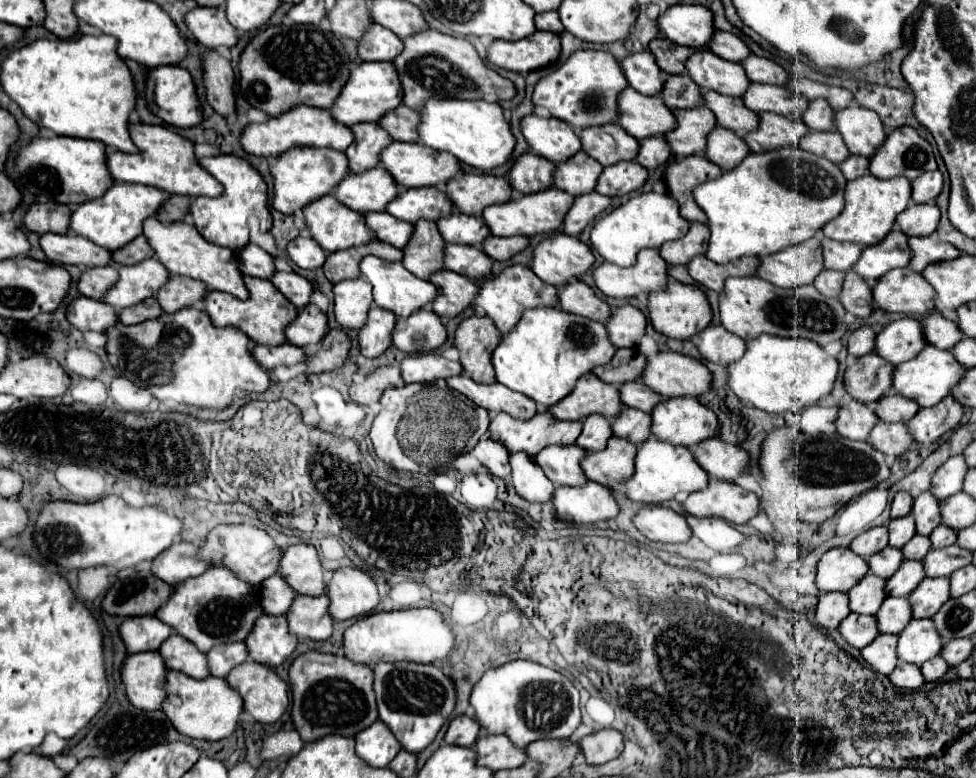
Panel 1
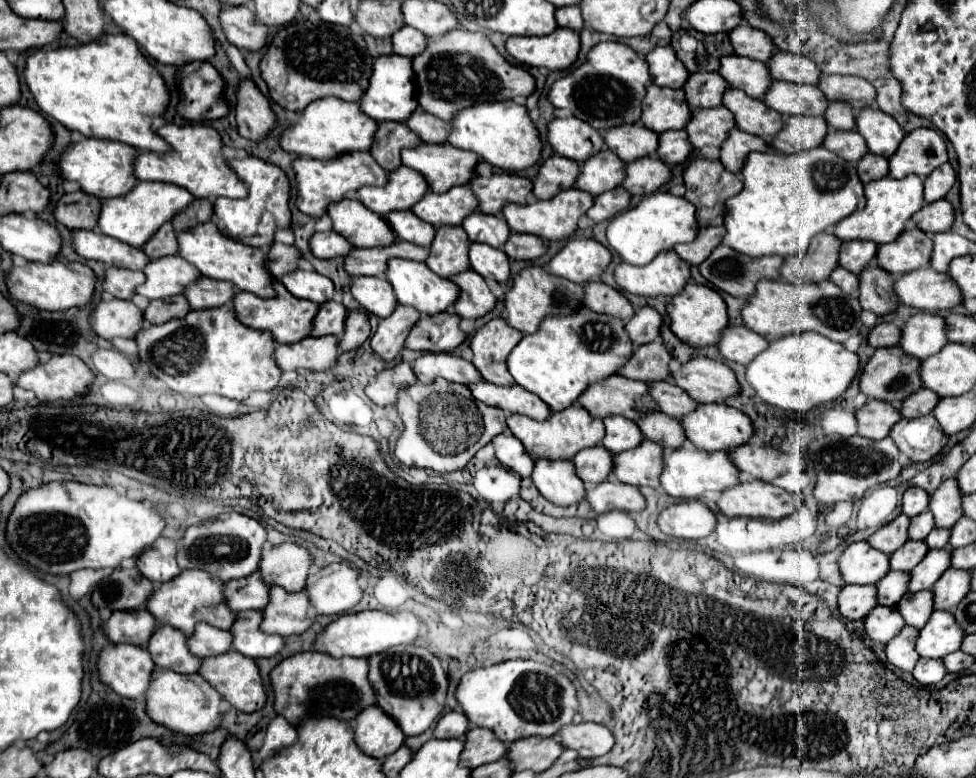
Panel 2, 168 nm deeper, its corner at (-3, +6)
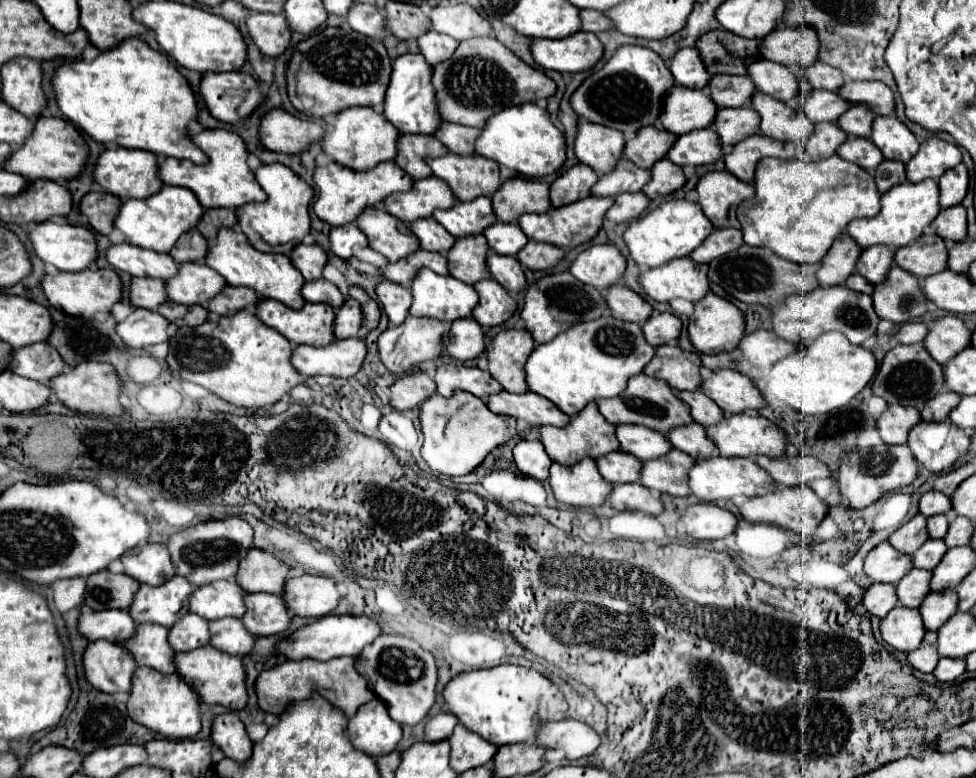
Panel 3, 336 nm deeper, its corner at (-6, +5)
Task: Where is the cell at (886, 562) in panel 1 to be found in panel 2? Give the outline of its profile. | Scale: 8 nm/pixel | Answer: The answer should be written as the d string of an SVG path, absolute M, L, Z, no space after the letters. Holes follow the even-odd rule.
M907 540L905 546L901 546L893 556L891 556L891 568L893 570L903 570L909 572L913 570L913 566L917 566L917 562L921 562L921 558L925 558L925 554L929 552L929 548L925 546L925 542L915 542L915 540Z

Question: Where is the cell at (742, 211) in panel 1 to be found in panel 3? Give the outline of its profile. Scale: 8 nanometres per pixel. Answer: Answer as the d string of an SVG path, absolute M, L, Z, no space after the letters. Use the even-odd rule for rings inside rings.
M832 155L824 161L780 161L766 157L756 167L754 187L756 195L740 207L744 243L750 247L766 247L778 257L796 263L818 263L852 219L874 217L880 211L880 193L876 191L872 175L838 155Z

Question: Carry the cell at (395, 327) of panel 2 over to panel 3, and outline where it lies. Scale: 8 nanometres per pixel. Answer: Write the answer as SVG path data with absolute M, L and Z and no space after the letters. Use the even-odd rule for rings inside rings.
M408 315L406 321L402 325L390 325L384 333L380 333L378 337L378 351L382 357L382 363L396 375L408 373L412 371L412 367L420 361L428 361L428 359L436 359L442 355L442 347L440 347L440 339L444 335L446 327L440 319L432 319L432 317L414 317Z

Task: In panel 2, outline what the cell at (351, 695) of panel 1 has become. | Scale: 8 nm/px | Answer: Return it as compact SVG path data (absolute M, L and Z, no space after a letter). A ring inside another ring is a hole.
M301 652L285 658L271 670L271 688L275 694L275 712L293 726L303 718L341 718L353 722L355 716L373 706L375 692L367 680L367 660L361 658L333 658L319 652Z

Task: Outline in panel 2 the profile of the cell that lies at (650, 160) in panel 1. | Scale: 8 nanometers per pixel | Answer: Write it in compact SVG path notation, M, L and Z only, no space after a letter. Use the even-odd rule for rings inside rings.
M669 130L659 136L659 150L657 158L669 166L681 164L689 158L693 146L689 146L689 138L685 138L685 130Z

